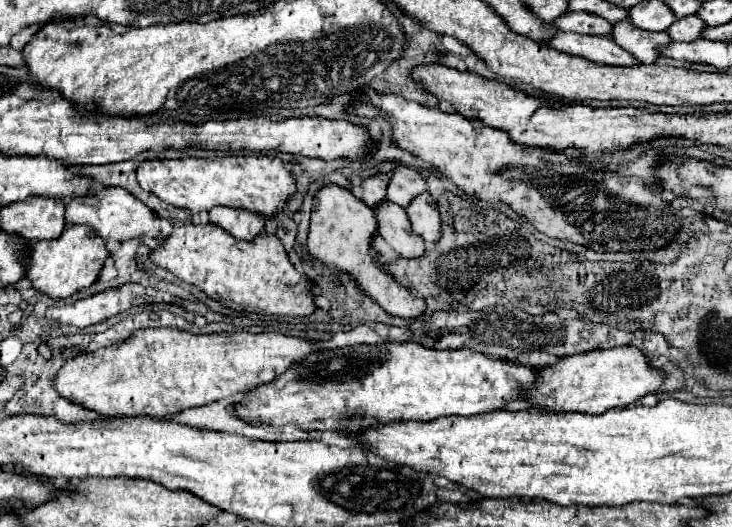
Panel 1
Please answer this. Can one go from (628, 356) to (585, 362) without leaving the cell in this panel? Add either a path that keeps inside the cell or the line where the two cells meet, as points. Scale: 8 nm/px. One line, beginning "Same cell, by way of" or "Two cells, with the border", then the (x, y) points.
Same cell, by way of (605, 358)

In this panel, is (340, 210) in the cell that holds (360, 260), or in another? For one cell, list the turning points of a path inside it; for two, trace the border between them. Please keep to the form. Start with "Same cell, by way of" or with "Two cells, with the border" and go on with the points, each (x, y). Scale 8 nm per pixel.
Same cell, by way of (356, 232)

